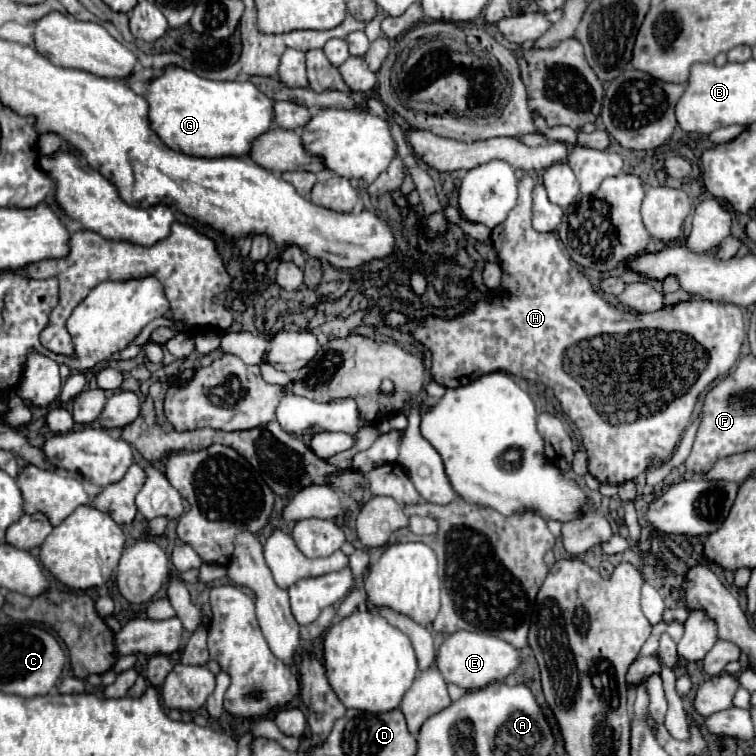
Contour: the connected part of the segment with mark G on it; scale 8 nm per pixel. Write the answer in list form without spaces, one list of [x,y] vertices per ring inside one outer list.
[[[168,66],[162,76],[150,82],[146,94],[150,104],[150,124],[152,130],[162,138],[166,146],[176,152],[200,158],[220,158],[220,156],[246,156],[252,150],[256,138],[266,134],[274,122],[274,100],[262,94],[252,82],[214,82],[196,76],[194,72],[182,70],[178,66]]]

